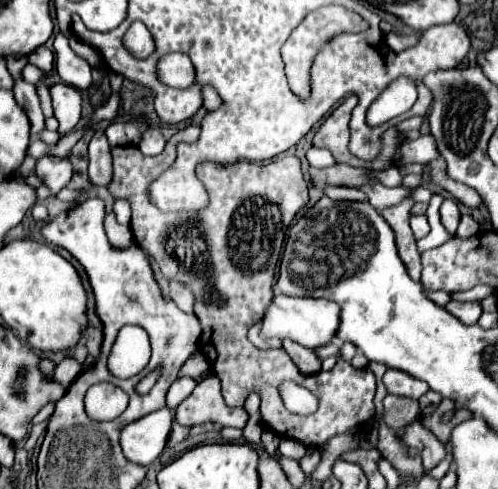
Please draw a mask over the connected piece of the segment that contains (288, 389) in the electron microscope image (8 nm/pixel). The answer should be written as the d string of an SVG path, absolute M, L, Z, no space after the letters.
M284 381L278 391L280 391L280 397L284 401L284 407L290 413L310 415L310 413L314 413L318 409L318 397L310 389L302 387L302 385L294 383L294 381Z

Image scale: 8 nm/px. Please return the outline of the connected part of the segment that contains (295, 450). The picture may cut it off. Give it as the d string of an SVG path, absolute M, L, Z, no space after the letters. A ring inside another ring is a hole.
M289 437L281 438L279 452L287 452L287 456L294 460L300 460L307 453L307 448L295 439Z

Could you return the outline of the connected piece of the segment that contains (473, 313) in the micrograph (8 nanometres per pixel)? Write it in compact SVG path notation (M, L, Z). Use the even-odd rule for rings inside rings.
M450 301L446 305L446 311L450 311L454 317L458 317L464 325L474 325L482 315L482 305L478 301L472 301L472 303Z

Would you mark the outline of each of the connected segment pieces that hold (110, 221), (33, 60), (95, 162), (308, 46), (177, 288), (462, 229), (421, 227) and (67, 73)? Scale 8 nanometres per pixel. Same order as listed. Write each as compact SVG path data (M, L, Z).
M108 213L108 215L106 215L106 223L104 223L104 227L106 227L108 239L110 239L110 243L112 243L114 247L118 247L118 249L126 249L126 247L130 247L130 245L134 243L134 237L132 237L130 227L120 225L120 223L116 221L116 215L114 215L114 213Z
M45 45L36 48L28 56L29 63L36 65L46 75L50 75L54 69L55 56L54 53Z
M96 133L88 147L88 177L94 185L110 183L110 145L104 133Z
M326 5L326 7L320 7L318 11L310 13L282 47L282 59L286 63L286 77L290 81L293 93L300 99L306 99L310 95L310 75L308 75L310 71L308 69L312 65L314 55L318 53L318 47L322 47L322 43L330 41L334 35L338 35L342 31L360 33L360 31L366 31L368 27L370 25L364 17L360 17L358 13L354 13L352 9L346 9L342 5Z
M170 281L170 297L172 301L186 313L192 313L192 305L194 305L194 297L190 295L190 289L186 289L182 283L178 281Z
M462 215L458 231L456 231L456 237L466 239L466 237L472 237L472 235L478 235L478 229L480 229L478 221L474 221L470 215Z
M414 215L414 217L410 219L410 227L412 227L412 231L414 231L414 237L416 237L416 239L422 239L422 237L424 237L424 235L428 235L428 231L430 231L428 221L426 221L426 217L424 217L424 215Z
M64 33L56 35L54 51L56 51L56 71L60 79L76 89L88 89L92 83L92 67L70 49L68 37Z

